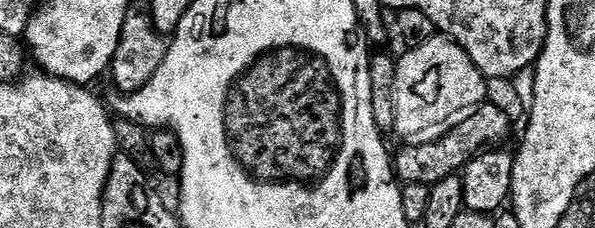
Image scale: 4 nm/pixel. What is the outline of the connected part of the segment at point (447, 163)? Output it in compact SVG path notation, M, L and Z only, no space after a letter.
M488 100L483 106L477 106L467 116L461 117L448 132L445 138L440 138L437 142L424 140L419 144L404 144L400 151L395 151L394 169L397 179L404 184L417 182L432 187L435 182L446 180L452 174L460 174L481 152L503 147L504 141L512 134L512 122L502 107L495 106L492 100Z

